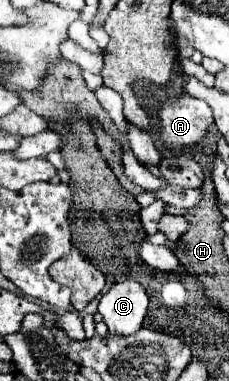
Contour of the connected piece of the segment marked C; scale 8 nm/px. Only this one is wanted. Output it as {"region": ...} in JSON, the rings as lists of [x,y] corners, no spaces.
{"region":[[[137,281],[113,283],[113,287],[101,297],[99,313],[115,335],[133,335],[141,329],[147,315],[149,297]]]}

